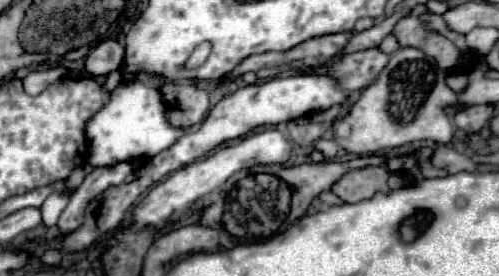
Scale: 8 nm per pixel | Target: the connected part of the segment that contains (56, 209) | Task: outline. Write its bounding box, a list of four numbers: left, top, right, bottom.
[42,194,68,226]

